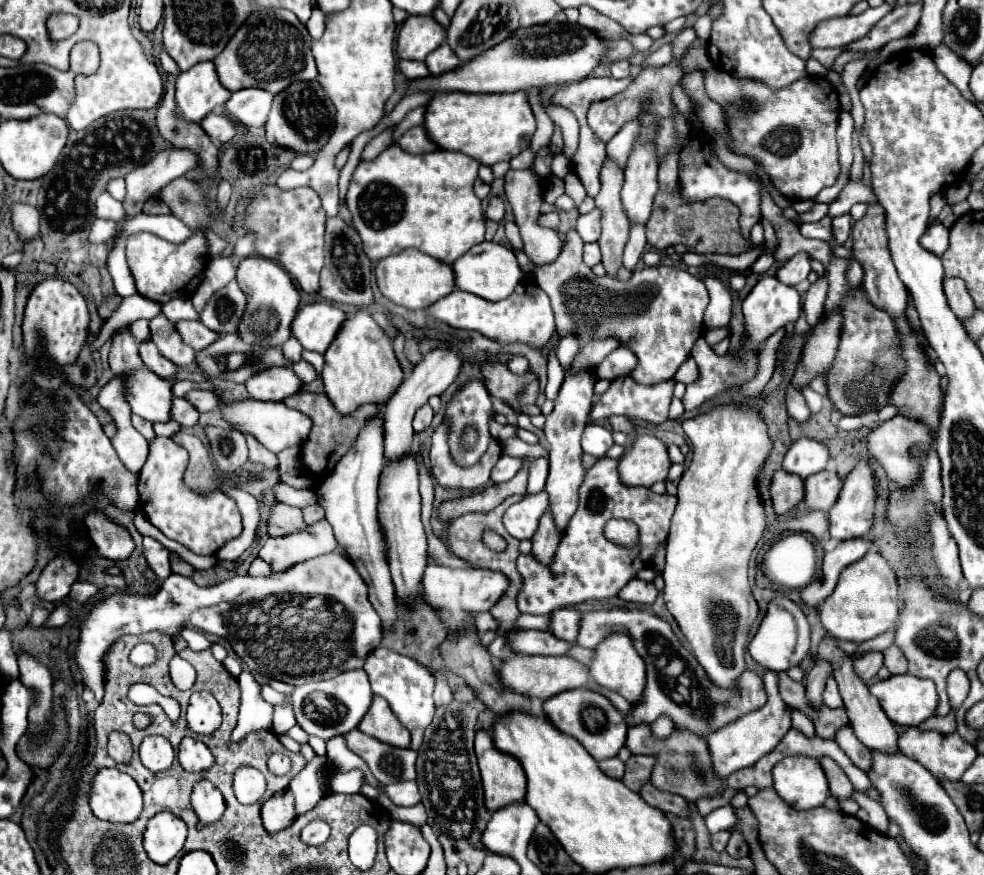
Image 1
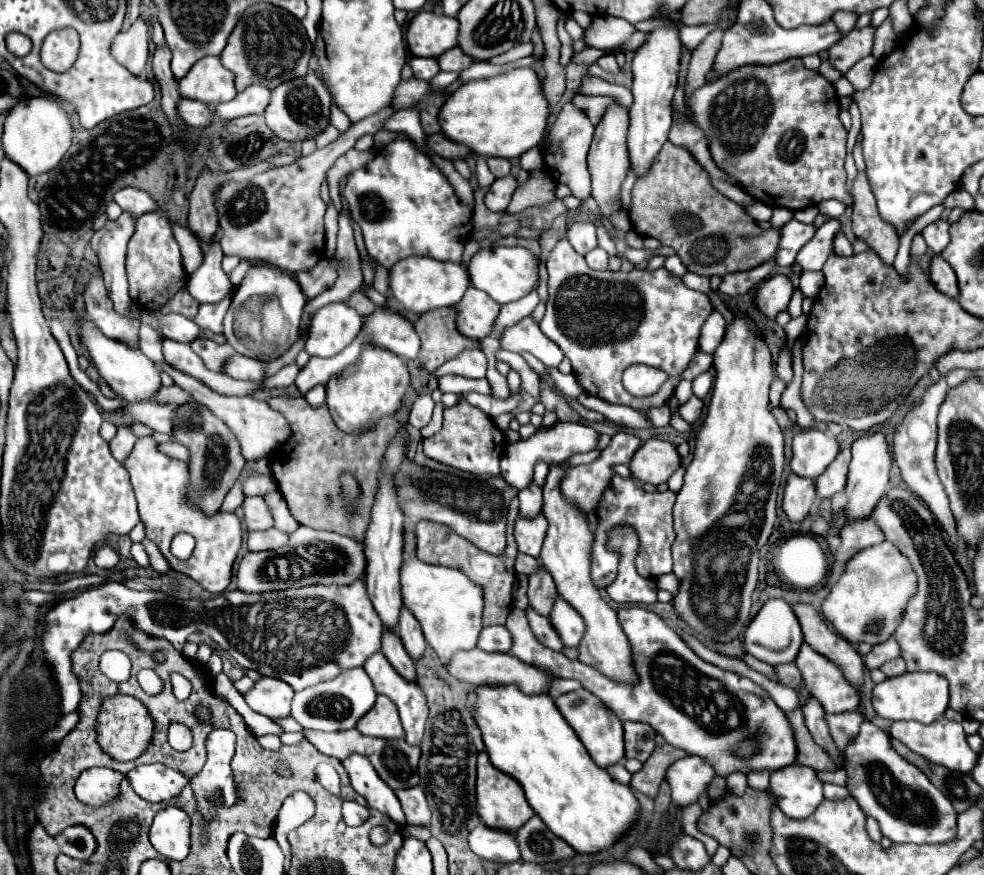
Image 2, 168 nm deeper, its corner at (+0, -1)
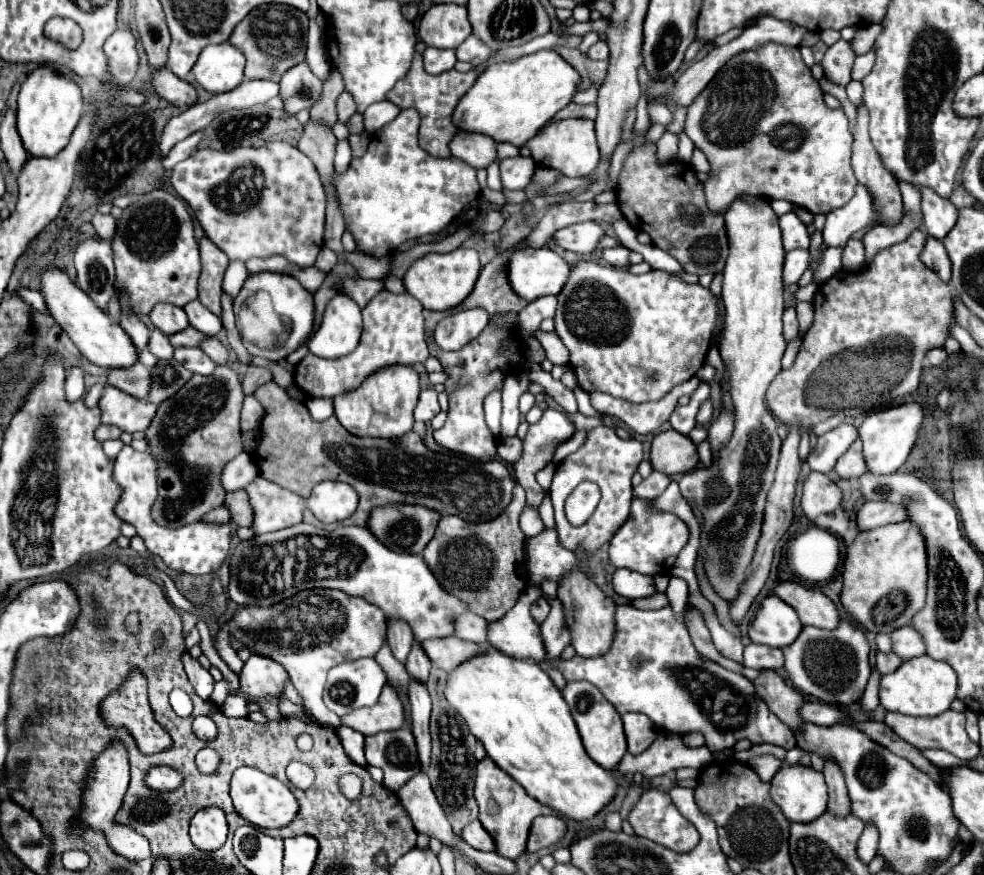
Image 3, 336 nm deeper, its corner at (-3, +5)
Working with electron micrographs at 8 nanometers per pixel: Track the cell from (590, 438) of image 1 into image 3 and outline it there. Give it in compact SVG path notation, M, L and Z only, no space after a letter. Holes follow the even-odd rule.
M547 408L543 412L543 418L537 422L537 424L531 424L529 426L529 432L527 436L523 438L523 452L521 452L521 458L517 462L513 462L513 472L515 472L515 478L519 482L519 486L525 488L527 492L527 504L529 506L539 506L543 496L545 496L545 490L537 484L535 480L535 474L545 468L549 462L551 462L551 456L555 452L555 448L563 442L567 442L571 436L575 434L575 424L569 420L569 416L561 410L553 410L553 408Z

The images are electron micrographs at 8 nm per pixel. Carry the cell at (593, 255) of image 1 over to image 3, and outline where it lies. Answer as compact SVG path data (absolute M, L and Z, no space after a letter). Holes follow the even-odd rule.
M615 246L615 248L605 248L603 250L603 260L611 266L623 268L629 266L629 250L625 246Z

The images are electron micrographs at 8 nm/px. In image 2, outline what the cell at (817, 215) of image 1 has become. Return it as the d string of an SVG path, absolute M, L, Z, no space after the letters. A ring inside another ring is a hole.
M672 142L662 146L654 168L650 168L642 180L636 180L628 214L636 234L656 238L662 246L674 248L688 272L708 278L760 266L774 258L780 240L778 228L758 228L736 202L712 188L708 172L694 156Z

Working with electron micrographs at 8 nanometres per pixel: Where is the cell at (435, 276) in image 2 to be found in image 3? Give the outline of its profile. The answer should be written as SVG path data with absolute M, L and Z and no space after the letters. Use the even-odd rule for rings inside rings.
M457 248L447 254L431 252L431 254L417 258L407 268L407 272L403 276L403 284L405 284L405 290L413 298L417 298L423 308L449 310L449 308L455 308L457 304L461 304L469 296L469 290L473 290L473 282L477 280L479 272L481 272L479 254L475 250Z

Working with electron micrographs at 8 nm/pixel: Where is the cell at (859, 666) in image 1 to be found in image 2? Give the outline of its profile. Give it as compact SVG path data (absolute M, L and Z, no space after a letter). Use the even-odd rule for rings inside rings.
M888 638L888 642L876 644L872 648L872 652L864 656L864 662L866 662L866 668L868 670L874 670L874 668L880 668L888 660L900 658L900 654L902 654L902 650L898 648L898 642L894 638Z

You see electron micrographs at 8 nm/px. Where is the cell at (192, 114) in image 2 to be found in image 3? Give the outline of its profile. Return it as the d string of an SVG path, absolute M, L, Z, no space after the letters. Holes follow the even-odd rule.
M167 68L153 72L153 86L155 86L157 94L171 104L177 104L177 106L183 106L183 108L197 104L195 88L189 82L177 78Z

